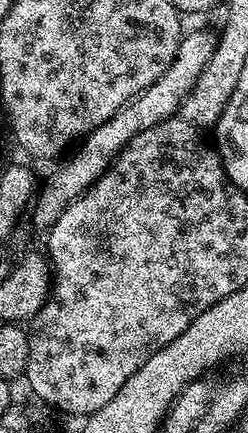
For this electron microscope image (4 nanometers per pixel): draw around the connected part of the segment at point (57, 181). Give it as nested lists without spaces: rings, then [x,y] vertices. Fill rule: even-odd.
[[[186,30],[175,53],[175,61],[167,65],[167,73],[163,73],[163,77],[159,77],[155,85],[143,89],[143,93],[139,93],[130,103],[123,105],[123,109],[119,109],[115,117],[103,121],[103,125],[87,133],[84,139],[76,144],[77,152],[70,159],[62,158],[56,164],[58,167],[46,177],[45,184],[42,187],[40,184],[31,204],[34,225],[42,229],[52,227],[53,222],[61,216],[63,209],[67,209],[69,203],[75,202],[88,187],[99,181],[99,177],[103,177],[110,163],[129,142],[139,137],[139,133],[143,133],[145,129],[151,129],[153,125],[159,125],[161,121],[167,121],[167,117],[174,115],[179,105],[183,105],[183,101],[191,93],[195,81],[199,81],[216,47],[217,35],[214,32]]]

